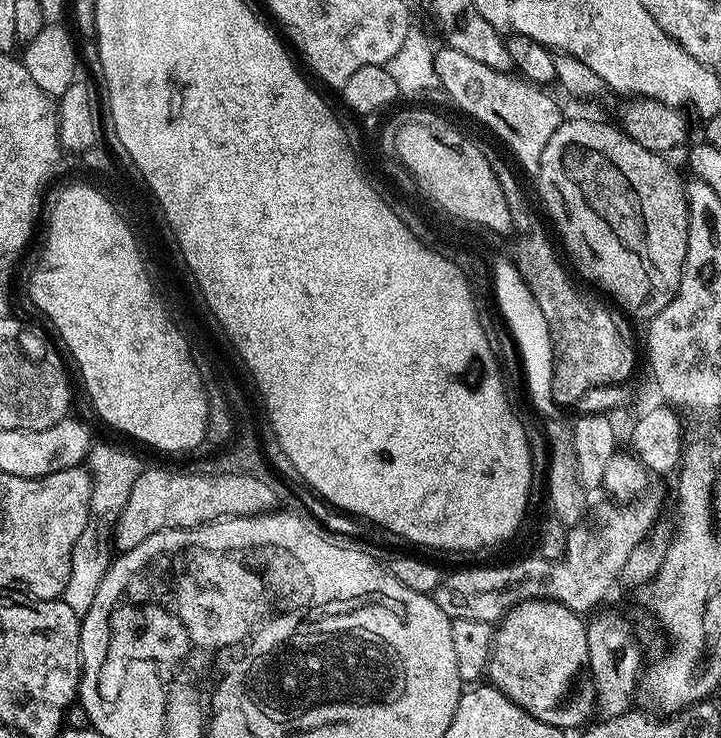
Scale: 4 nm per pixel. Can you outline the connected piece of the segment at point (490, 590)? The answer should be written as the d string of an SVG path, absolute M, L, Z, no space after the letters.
M640 498L635 502L625 503L623 507L612 506L616 508L606 509L600 516L600 525L597 528L573 527L567 533L568 542L563 545L563 553L557 559L545 559L535 554L526 557L525 560L516 560L513 564L500 564L497 568L464 568L461 572L450 573L449 576L447 573L441 579L440 585L430 594L431 598L438 606L438 610L442 610L442 614L446 614L451 621L458 618L474 618L478 622L492 624L503 620L511 608L523 604L526 600L552 600L574 613L585 614L584 612L588 611L591 613L601 607L599 604L607 598L608 591L617 586L622 568L633 553L634 547L642 542L661 515L659 502L648 499Z

